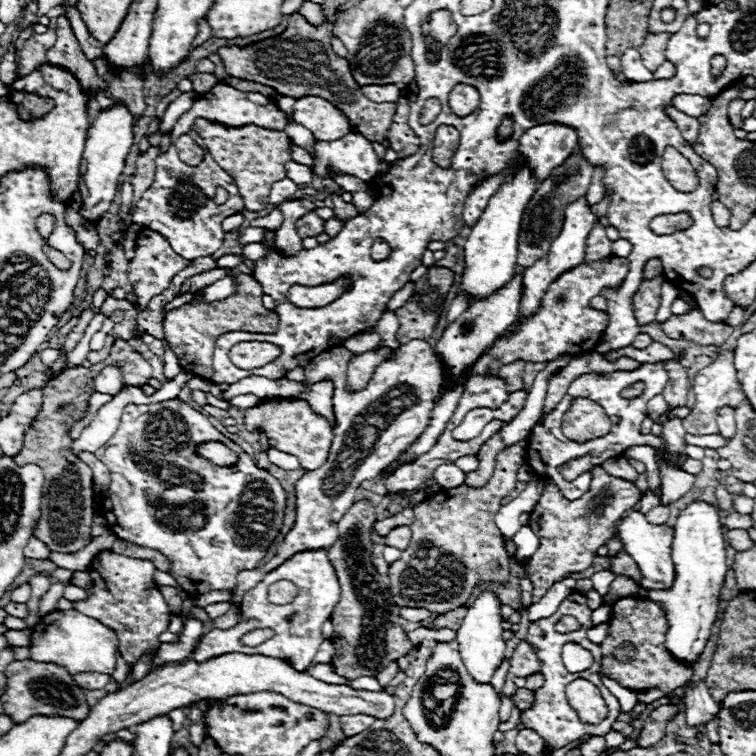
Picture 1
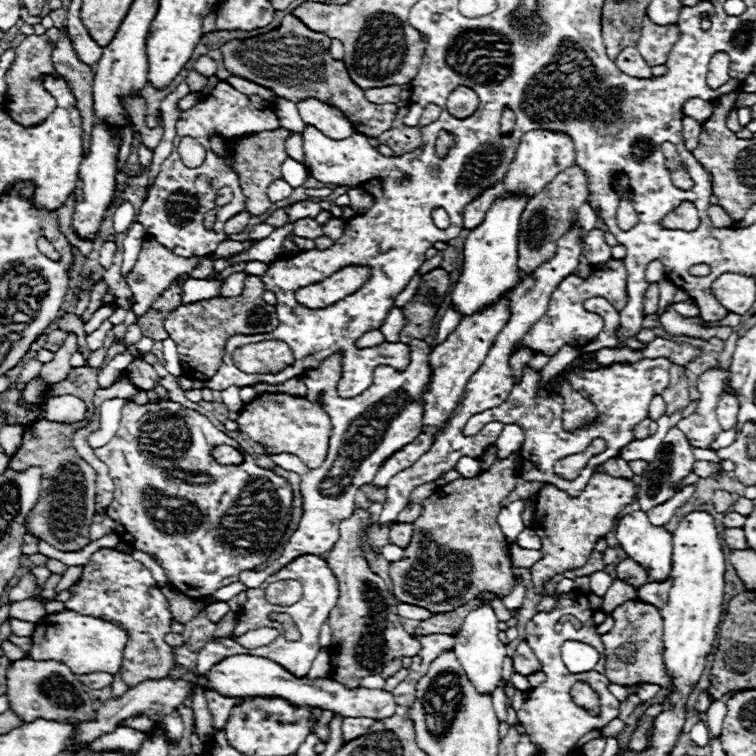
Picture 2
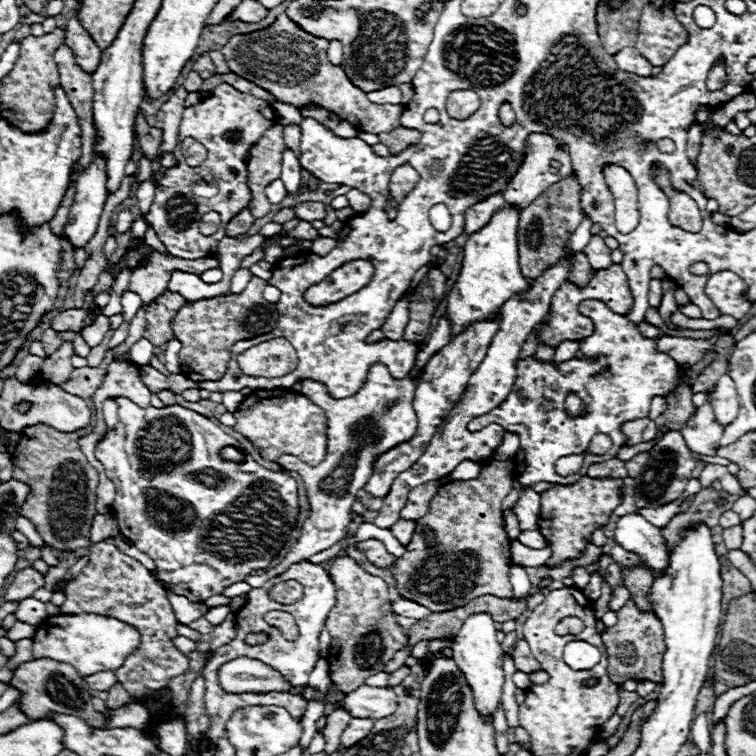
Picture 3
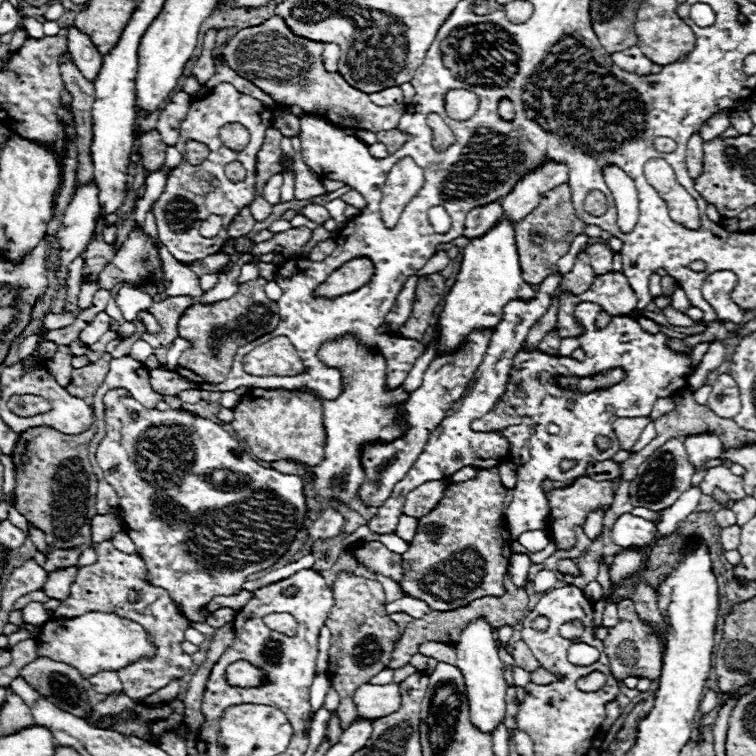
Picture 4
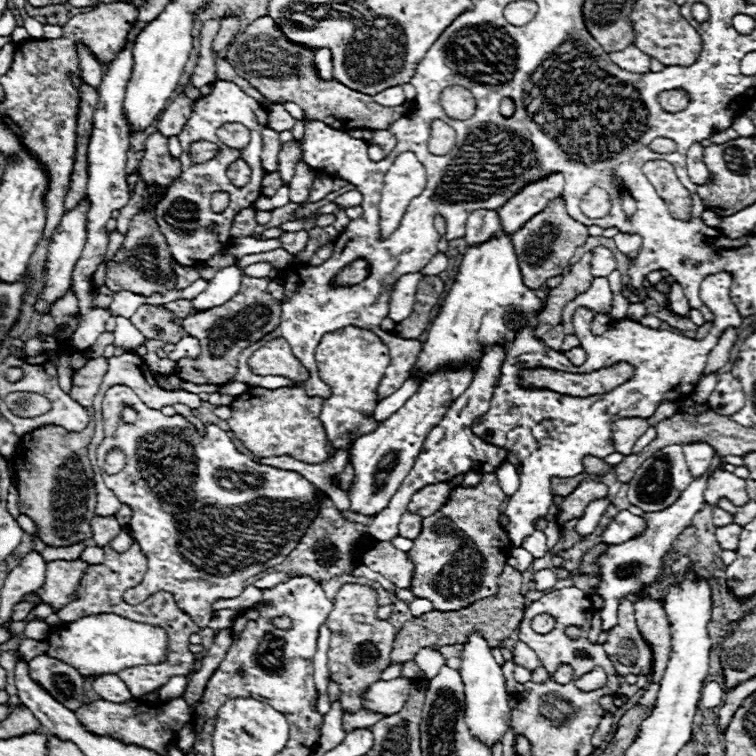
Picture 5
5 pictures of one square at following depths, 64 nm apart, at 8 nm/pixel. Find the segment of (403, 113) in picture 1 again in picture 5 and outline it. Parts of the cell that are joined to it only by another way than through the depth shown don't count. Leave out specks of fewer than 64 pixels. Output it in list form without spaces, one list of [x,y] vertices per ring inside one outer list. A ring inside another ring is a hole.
[[[376,130],[374,132],[374,136],[370,138],[370,140],[366,140],[366,144],[368,146],[380,146],[386,154],[390,154],[392,150],[394,150],[394,146],[396,146],[396,138],[390,134],[390,132],[386,132],[386,130]]]

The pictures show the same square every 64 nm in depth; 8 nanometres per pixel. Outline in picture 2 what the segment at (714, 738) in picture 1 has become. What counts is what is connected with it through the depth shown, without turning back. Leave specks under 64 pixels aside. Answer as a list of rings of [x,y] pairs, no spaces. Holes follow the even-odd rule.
[[[728,692],[724,694],[720,700],[714,700],[708,714],[706,714],[706,726],[710,730],[710,736],[720,736],[720,730],[722,730],[722,722],[724,722],[724,716],[726,716],[726,702],[728,698],[732,698],[734,694],[738,692]]]

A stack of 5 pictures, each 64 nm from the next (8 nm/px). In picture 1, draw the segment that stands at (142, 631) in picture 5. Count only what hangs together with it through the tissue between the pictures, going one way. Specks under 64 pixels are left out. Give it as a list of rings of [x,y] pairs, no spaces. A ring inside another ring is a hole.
[[[58,610],[42,616],[32,630],[30,658],[36,662],[54,662],[64,666],[72,676],[76,672],[104,672],[112,674],[116,668],[118,636],[102,622],[84,616],[76,610]]]

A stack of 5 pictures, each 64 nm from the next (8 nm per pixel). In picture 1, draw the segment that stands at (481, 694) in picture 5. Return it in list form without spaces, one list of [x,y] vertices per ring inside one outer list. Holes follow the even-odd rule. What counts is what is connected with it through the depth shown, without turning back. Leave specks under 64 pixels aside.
[[[482,592],[472,606],[468,608],[468,614],[460,626],[460,630],[456,632],[456,640],[458,640],[458,648],[460,648],[460,658],[464,660],[464,666],[468,668],[468,672],[472,674],[474,680],[480,680],[482,684],[488,684],[494,676],[494,672],[498,670],[500,662],[504,660],[504,650],[506,650],[506,642],[502,640],[502,618],[500,618],[500,606],[502,602],[496,598],[496,594],[492,592]]]

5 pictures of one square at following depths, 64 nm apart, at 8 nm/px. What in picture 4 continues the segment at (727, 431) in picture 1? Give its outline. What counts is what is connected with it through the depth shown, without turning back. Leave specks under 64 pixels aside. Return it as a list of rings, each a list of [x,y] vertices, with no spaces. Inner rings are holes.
[[[730,374],[718,376],[718,380],[712,386],[712,394],[710,394],[706,406],[720,418],[734,418],[740,412],[740,408],[742,408],[740,388]]]

